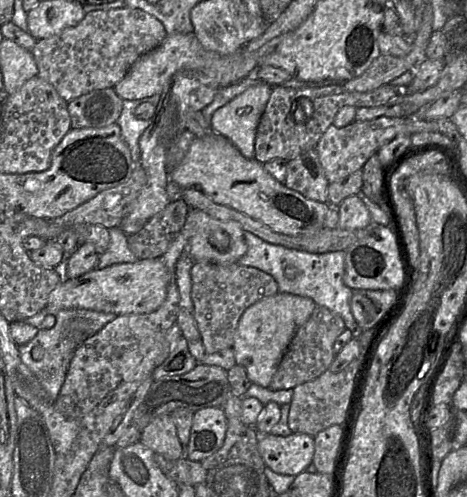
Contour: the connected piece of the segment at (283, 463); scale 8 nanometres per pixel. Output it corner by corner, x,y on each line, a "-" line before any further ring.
292,433
286,437
262,434
258,450
266,466
274,472
297,476
312,463
314,436
304,433

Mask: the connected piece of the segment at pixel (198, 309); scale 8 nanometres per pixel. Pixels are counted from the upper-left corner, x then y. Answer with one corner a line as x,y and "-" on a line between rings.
195,262
191,267
190,276
194,318
206,354
232,348
235,330
244,311
262,298
278,292
277,283
272,276
257,268
236,263
221,265

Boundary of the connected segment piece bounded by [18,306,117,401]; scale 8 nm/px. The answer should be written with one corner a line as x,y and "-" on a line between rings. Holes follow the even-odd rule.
45,307
35,315
23,321
37,328
36,335
27,343
19,345
18,350
21,361
37,377
51,400
55,400
63,385
70,360
78,345
88,336
100,330
105,324
112,321
117,315
112,313
98,312
87,309
57,309
-
53,315
55,323
50,328
41,328
41,323
46,316
-
39,346
43,348
43,357
35,360
32,357
32,350

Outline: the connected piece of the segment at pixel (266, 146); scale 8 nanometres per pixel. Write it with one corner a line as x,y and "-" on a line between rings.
341,84
301,89
272,86
271,95
256,130
254,159
261,163
275,158
293,160
315,148
342,107
377,107
386,104
397,94
398,89
389,84
366,92
349,92
343,89

